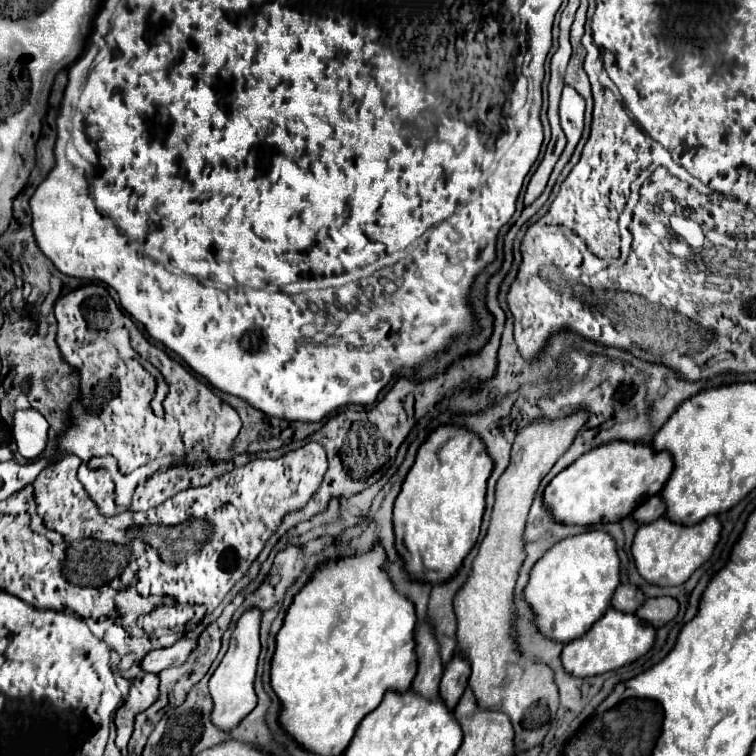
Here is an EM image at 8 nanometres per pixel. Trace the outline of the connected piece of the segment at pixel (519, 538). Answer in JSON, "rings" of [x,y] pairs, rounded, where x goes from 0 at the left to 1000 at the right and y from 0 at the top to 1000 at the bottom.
{"rings":[[[763,545],[753,553],[742,556],[710,556],[700,563],[694,563],[676,593],[676,614],[671,622],[663,627],[657,646],[655,646],[655,667],[649,677],[649,690],[644,709],[639,712],[634,722],[634,733],[626,743],[626,762],[618,767],[618,772],[604,783],[602,788],[602,815],[604,815],[604,865],[612,865],[620,878],[623,878],[623,894],[620,894],[620,910],[626,913],[628,929],[639,939],[660,939],[676,950],[676,958],[681,960],[681,989],[687,995],[694,995],[700,989],[708,989],[716,984],[721,971],[726,968],[726,958],[734,950],[734,942],[739,937],[739,915],[731,902],[731,892],[724,881],[700,876],[689,870],[676,852],[673,833],[679,823],[679,810],[676,810],[676,791],[679,791],[679,778],[684,767],[684,743],[689,743],[692,733],[692,698],[697,688],[700,669],[705,664],[705,656],[713,646],[713,638],[718,630],[731,619],[737,606],[755,590],[761,574],[766,566],[774,561],[774,548]]]}

